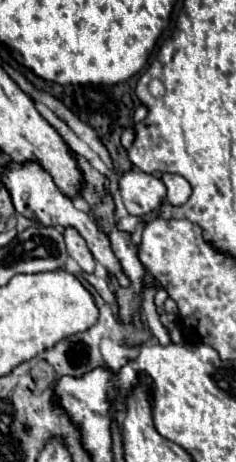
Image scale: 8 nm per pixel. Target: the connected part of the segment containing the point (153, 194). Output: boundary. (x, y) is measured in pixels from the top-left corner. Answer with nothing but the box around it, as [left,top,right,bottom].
[120,171,166,217]

